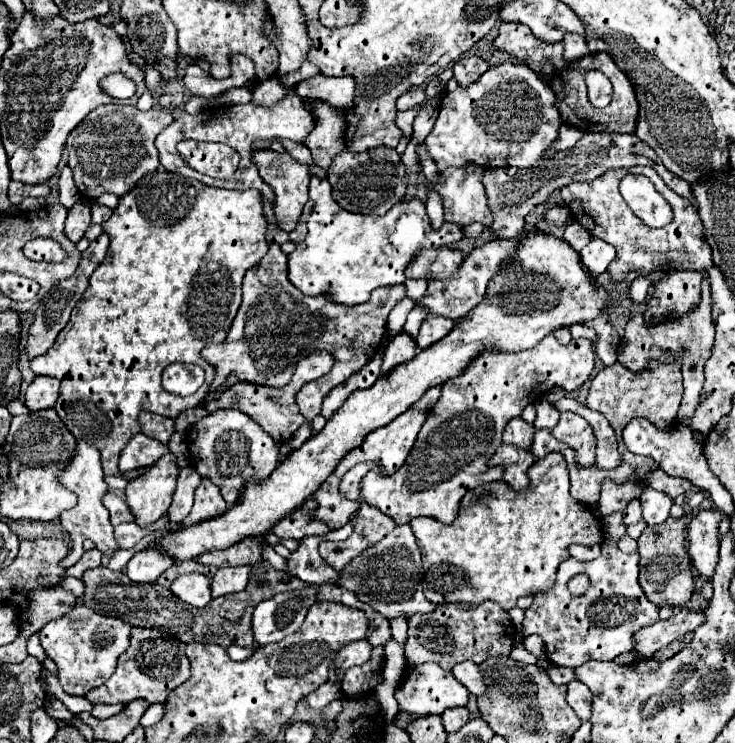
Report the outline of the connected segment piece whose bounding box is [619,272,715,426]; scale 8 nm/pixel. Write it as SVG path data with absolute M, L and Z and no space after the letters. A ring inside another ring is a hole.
M703 272L703 282L701 282L701 300L697 306L693 306L691 312L681 316L677 322L665 328L665 324L655 324L653 328L647 326L647 320L643 314L635 314L629 324L625 326L625 336L619 344L619 362L627 366L633 372L641 372L649 366L649 362L679 362L681 372L683 372L683 382L685 382L685 396L681 400L681 408L677 412L677 424L687 426L701 402L701 390L703 390L703 366L711 354L713 348L713 336L715 336L715 326L711 318L711 286L709 286L709 274Z

